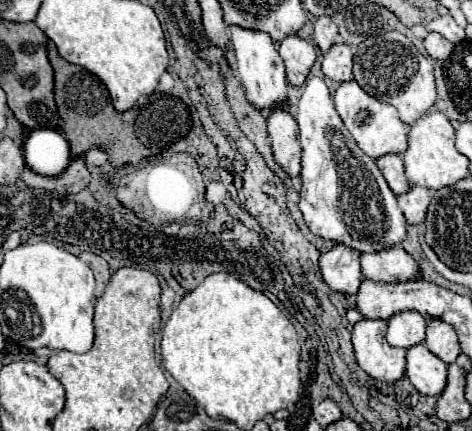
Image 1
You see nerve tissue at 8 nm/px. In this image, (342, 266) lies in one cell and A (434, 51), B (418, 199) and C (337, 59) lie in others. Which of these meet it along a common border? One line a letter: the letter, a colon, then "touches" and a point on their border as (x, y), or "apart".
A: apart
B: apart
C: apart

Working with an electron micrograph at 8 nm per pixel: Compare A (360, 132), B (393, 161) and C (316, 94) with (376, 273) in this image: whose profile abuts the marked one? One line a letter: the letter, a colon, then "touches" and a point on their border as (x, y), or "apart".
A: apart
B: apart
C: touches (381, 250)

